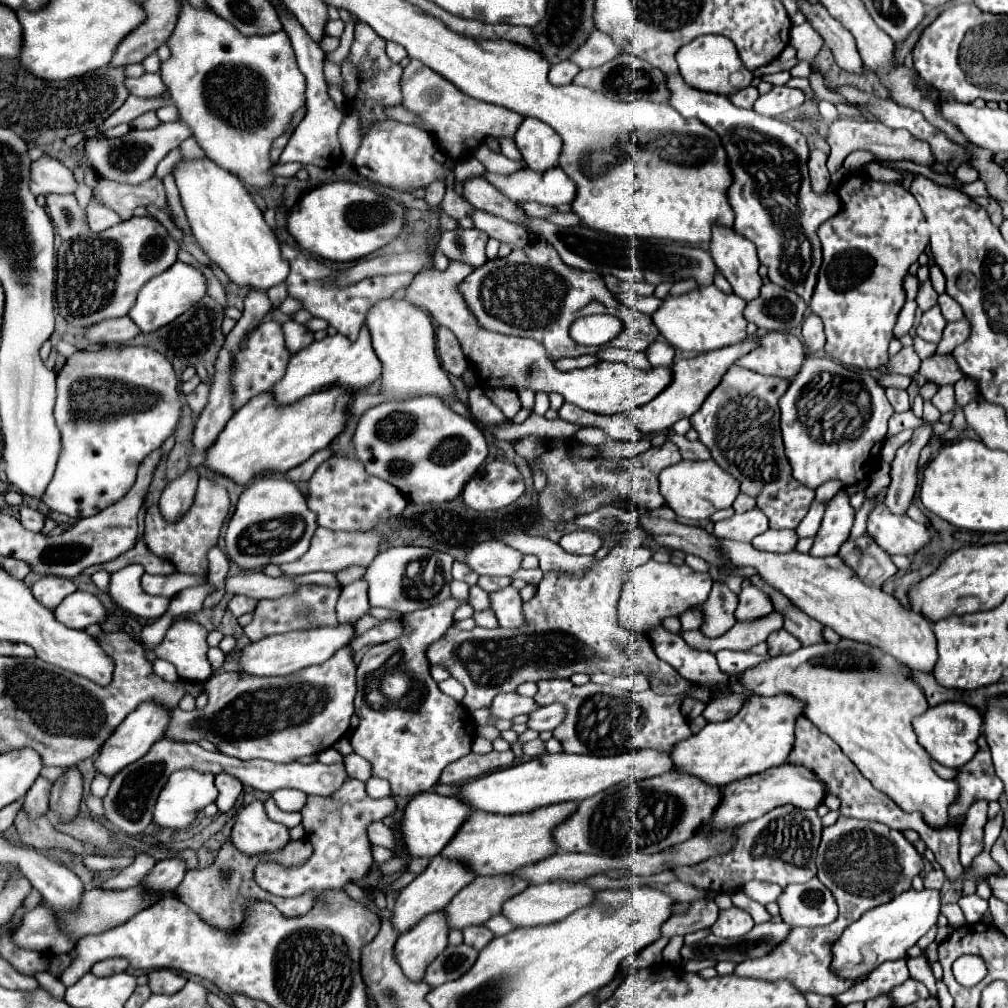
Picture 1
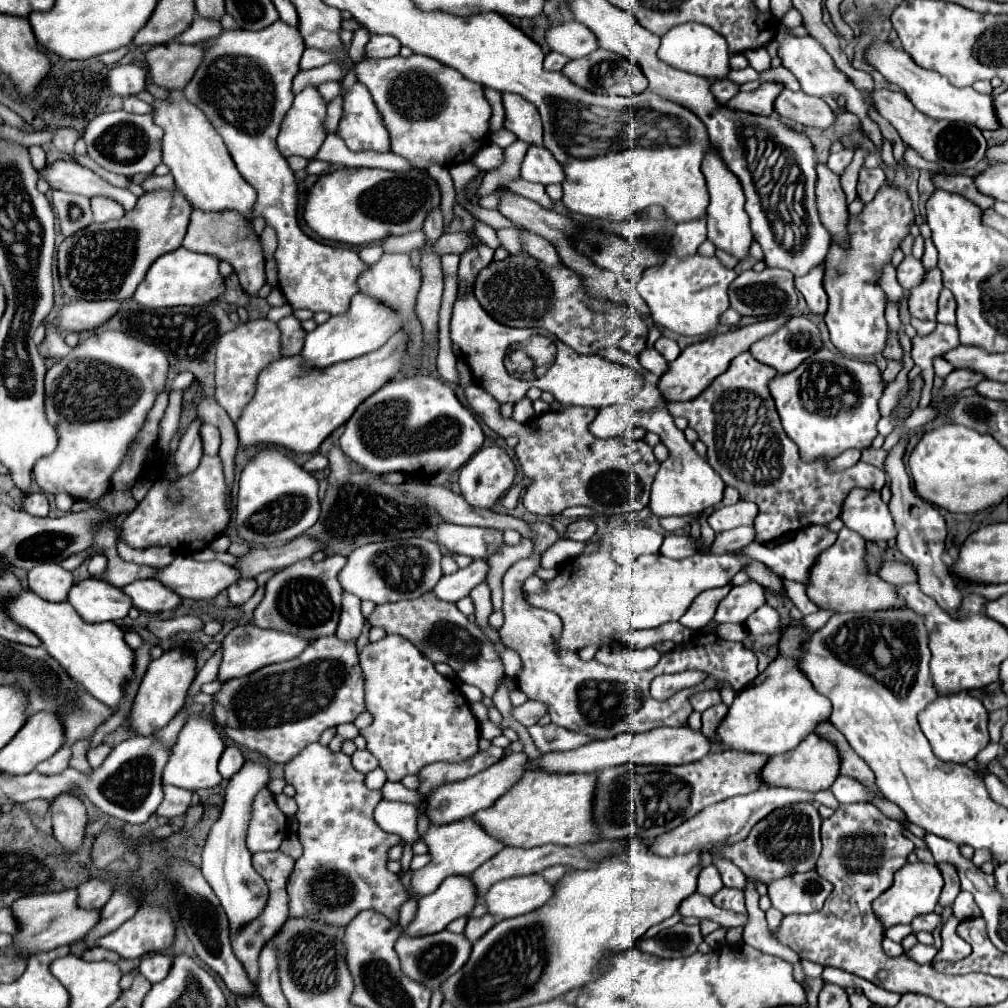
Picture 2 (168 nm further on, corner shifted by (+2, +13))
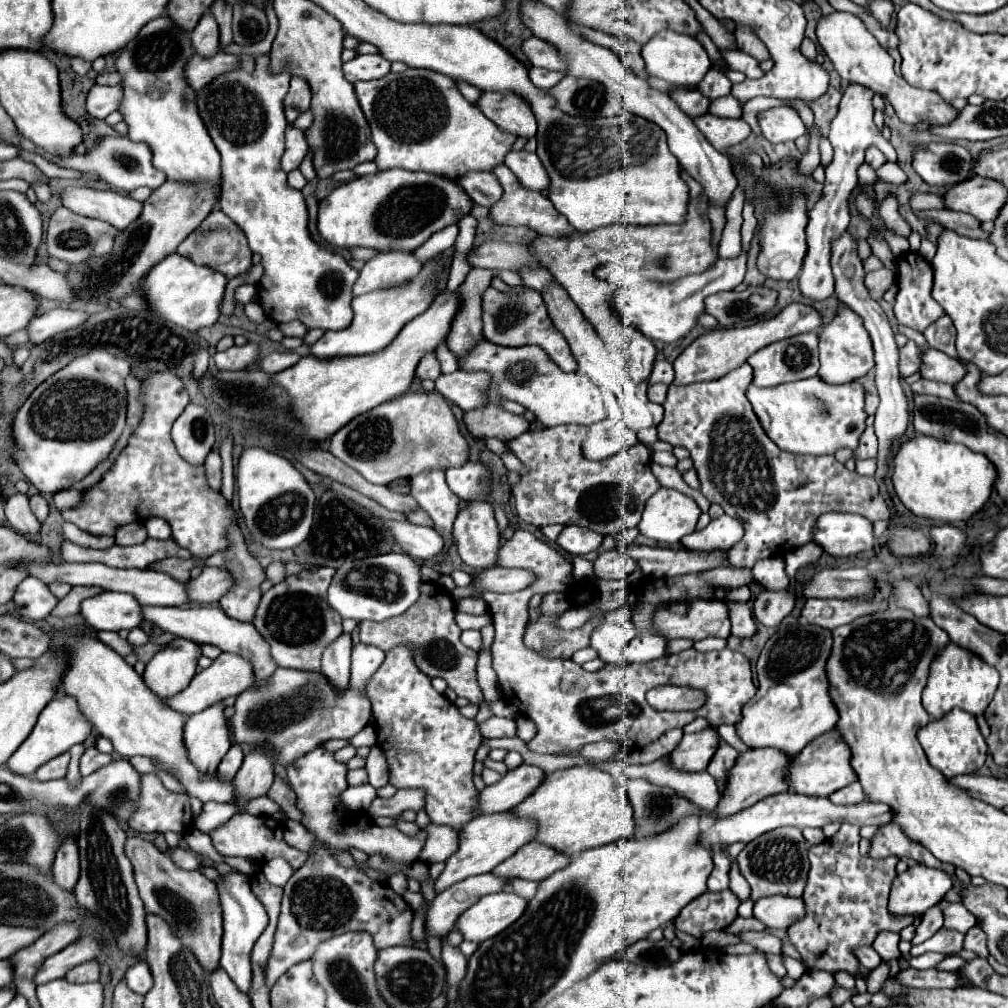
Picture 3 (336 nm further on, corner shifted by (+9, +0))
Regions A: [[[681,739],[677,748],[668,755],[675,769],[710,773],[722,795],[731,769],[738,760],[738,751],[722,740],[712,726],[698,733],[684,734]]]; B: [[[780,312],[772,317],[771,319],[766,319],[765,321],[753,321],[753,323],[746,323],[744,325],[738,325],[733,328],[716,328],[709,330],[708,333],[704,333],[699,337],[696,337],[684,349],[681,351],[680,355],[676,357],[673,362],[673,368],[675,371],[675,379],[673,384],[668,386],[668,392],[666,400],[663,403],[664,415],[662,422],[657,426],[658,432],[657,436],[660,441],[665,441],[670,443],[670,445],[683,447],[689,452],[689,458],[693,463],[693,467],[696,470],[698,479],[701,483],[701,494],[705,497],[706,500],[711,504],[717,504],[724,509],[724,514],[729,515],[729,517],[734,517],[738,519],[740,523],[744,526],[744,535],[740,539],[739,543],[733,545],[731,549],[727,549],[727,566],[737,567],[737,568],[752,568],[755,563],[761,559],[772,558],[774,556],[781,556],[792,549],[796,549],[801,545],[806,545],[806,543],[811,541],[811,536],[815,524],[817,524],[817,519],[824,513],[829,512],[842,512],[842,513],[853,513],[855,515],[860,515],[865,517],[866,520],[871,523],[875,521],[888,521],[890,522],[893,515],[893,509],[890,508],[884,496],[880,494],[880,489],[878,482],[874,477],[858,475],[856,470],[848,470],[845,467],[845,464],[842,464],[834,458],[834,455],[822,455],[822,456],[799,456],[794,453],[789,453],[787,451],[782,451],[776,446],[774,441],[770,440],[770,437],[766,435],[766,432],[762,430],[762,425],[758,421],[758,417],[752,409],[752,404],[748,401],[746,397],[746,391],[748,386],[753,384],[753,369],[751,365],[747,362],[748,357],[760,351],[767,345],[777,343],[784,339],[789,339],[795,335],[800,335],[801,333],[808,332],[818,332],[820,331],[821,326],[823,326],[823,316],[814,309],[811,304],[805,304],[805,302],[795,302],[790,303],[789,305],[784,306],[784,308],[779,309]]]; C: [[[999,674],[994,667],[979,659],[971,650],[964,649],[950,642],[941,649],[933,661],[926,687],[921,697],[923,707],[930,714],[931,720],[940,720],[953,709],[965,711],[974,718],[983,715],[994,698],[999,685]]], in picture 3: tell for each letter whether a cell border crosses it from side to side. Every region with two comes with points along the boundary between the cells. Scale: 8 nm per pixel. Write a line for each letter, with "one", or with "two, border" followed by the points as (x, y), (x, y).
A: two, border (721, 739), (713, 755), (705, 770)
B: two, border (746, 362), (718, 378), (691, 382), (685, 385), (673, 384)
C: one

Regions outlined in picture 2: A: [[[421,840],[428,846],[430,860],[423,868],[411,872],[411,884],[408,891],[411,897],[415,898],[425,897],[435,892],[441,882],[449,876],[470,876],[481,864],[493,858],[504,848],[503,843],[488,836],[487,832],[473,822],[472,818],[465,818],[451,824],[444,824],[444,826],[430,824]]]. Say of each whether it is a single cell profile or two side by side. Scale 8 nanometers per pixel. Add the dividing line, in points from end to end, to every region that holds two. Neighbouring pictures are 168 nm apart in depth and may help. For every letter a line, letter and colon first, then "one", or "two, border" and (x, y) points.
A: one

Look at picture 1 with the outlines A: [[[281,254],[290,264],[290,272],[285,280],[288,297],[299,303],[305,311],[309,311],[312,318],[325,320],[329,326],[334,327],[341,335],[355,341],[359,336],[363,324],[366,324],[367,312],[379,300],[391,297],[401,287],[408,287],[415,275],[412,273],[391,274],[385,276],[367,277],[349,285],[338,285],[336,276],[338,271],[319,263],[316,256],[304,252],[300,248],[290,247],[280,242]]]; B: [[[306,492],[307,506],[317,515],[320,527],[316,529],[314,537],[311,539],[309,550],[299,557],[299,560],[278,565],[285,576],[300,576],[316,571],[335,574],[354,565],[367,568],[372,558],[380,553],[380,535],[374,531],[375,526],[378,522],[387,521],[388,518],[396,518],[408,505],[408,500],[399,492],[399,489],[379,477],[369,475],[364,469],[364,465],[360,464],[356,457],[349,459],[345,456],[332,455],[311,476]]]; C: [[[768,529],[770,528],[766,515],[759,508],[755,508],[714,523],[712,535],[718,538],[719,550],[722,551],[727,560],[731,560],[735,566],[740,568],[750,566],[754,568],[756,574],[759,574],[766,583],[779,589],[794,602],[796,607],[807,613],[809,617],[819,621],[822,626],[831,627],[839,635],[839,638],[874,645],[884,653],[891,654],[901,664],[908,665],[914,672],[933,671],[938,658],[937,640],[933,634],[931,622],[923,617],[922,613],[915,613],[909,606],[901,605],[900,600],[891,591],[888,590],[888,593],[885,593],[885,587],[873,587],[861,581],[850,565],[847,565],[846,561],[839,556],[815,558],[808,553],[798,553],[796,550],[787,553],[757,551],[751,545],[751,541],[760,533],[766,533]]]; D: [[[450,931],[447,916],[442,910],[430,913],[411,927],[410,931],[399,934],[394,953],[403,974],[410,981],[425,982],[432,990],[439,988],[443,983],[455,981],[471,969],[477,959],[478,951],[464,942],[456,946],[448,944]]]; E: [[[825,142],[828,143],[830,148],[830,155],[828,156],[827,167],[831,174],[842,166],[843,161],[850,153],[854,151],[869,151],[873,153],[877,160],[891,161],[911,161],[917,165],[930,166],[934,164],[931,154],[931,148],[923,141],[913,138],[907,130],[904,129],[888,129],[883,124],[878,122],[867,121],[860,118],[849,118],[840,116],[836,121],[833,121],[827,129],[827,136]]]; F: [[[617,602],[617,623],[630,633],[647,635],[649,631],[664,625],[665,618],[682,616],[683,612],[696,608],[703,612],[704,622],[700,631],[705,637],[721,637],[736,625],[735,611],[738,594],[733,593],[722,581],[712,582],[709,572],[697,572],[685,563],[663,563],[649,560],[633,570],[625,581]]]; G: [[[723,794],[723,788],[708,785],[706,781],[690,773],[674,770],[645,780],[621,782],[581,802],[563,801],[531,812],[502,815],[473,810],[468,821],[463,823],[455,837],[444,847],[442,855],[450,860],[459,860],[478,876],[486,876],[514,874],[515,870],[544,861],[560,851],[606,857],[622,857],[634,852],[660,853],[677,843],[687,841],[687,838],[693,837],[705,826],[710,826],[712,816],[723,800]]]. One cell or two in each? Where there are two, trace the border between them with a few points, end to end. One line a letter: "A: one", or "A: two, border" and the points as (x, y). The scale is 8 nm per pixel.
A: one
B: two, border (320, 527), (337, 531), (373, 530)
C: two, border (718, 538), (738, 540), (750, 544)
D: two, border (448, 944), (425, 968), (420, 979), (421, 981)
E: one
F: two, border (713, 583), (707, 599), (695, 607)
G: two, border (579, 802), (572, 815), (566, 818), (553, 832), (554, 841), (560, 850)

